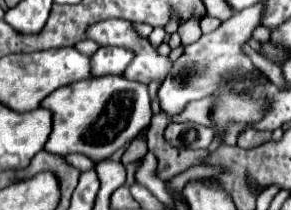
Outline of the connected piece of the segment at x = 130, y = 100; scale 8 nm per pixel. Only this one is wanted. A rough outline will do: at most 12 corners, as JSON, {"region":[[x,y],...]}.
{"region":[[115,74],[71,82],[45,150],[109,158],[149,126],[147,84]]}

